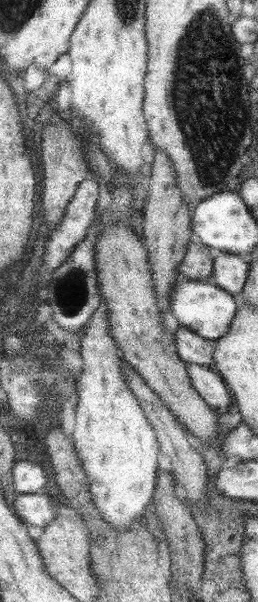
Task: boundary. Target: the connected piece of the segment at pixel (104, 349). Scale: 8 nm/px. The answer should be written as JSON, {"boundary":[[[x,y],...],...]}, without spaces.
{"boundary":[[[103,302],[82,327],[79,355],[81,369],[75,376],[75,418],[70,441],[87,479],[91,502],[98,515],[116,531],[124,531],[143,518],[147,501],[155,492],[156,456],[159,453],[153,427],[146,421],[137,399],[132,395],[121,372],[121,353],[108,333],[106,310]]]}

